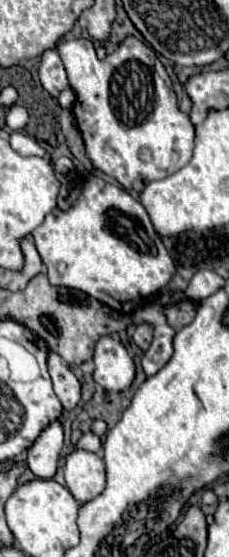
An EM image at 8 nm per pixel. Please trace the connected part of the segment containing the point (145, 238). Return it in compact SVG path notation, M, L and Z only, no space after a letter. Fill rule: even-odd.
M84 174L82 184L84 186L80 192L80 200L76 200L72 208L54 208L44 218L40 228L32 232L36 250L48 270L48 280L52 286L82 290L118 312L130 312L144 298L162 290L170 282L170 278L174 276L174 264L140 200L132 198L126 190L112 186L94 174Z

